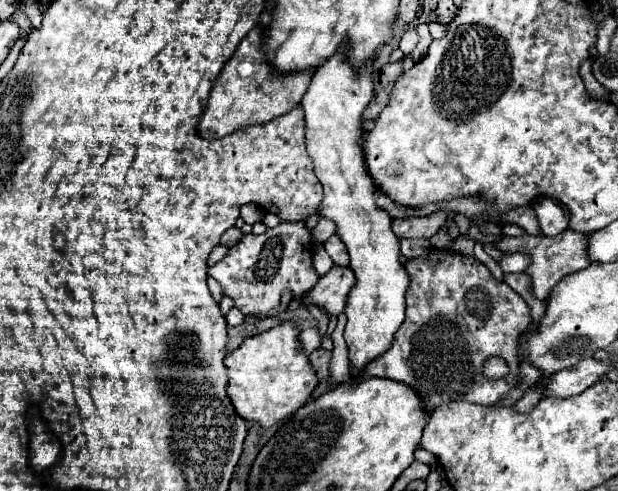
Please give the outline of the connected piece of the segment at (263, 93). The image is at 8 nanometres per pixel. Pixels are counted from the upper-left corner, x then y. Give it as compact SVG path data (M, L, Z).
M263 26L253 28L237 46L231 60L223 66L221 74L217 76L209 102L199 118L197 134L205 140L223 138L227 134L233 134L245 126L265 124L271 122L277 116L287 114L291 108L295 108L313 76L313 70L305 70L303 76L299 74L273 74L271 66L267 66L265 54L261 52L261 40L263 40Z

